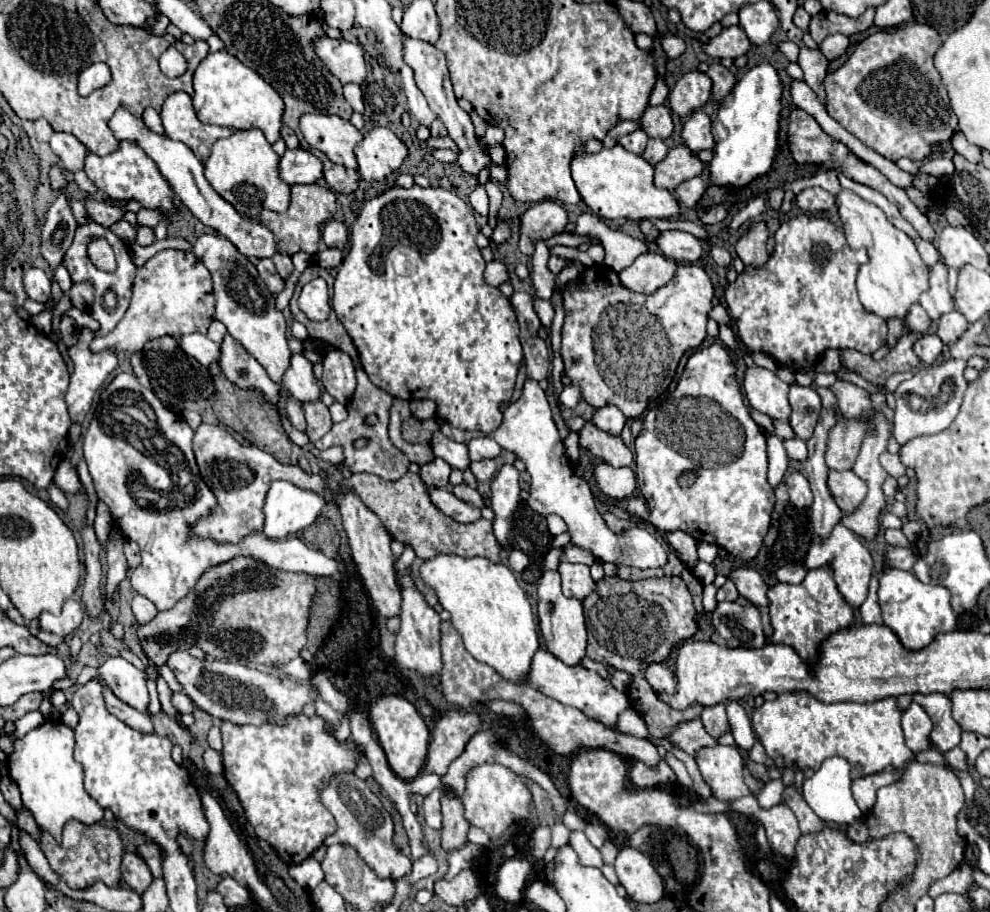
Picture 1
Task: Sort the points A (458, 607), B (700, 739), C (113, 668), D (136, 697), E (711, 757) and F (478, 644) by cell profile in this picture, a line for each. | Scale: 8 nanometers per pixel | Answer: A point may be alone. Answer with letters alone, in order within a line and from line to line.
A F
B
C D
E

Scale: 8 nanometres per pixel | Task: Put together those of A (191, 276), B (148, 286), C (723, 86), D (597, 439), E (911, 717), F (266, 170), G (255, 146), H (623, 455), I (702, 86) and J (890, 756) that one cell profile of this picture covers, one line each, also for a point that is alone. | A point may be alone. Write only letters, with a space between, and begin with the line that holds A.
A B
C
D H
E
F G
I
J

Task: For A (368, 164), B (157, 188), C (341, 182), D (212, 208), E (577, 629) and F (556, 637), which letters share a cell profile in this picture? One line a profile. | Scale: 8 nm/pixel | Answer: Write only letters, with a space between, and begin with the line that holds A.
A
B
C
D
E F

